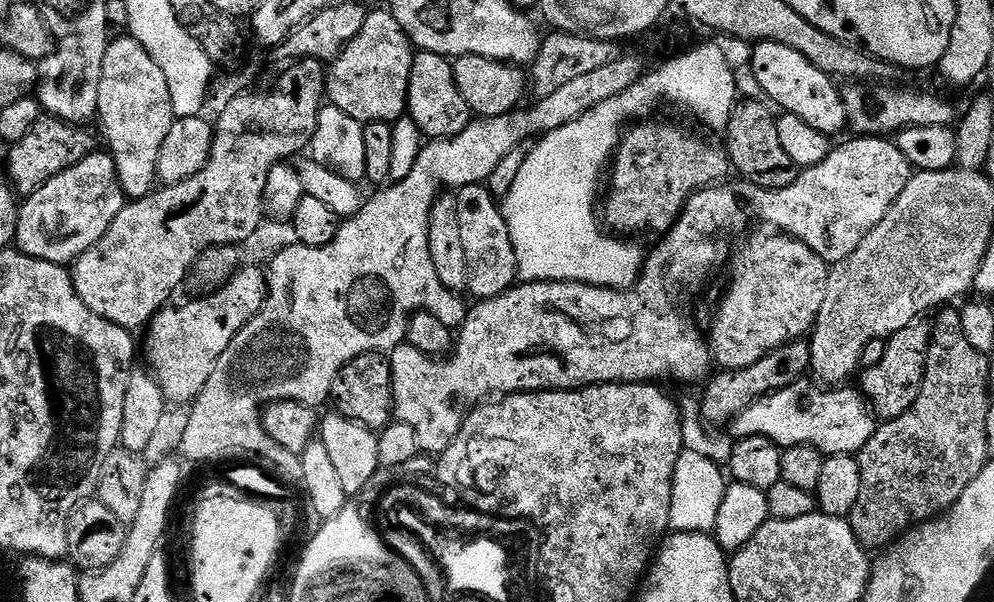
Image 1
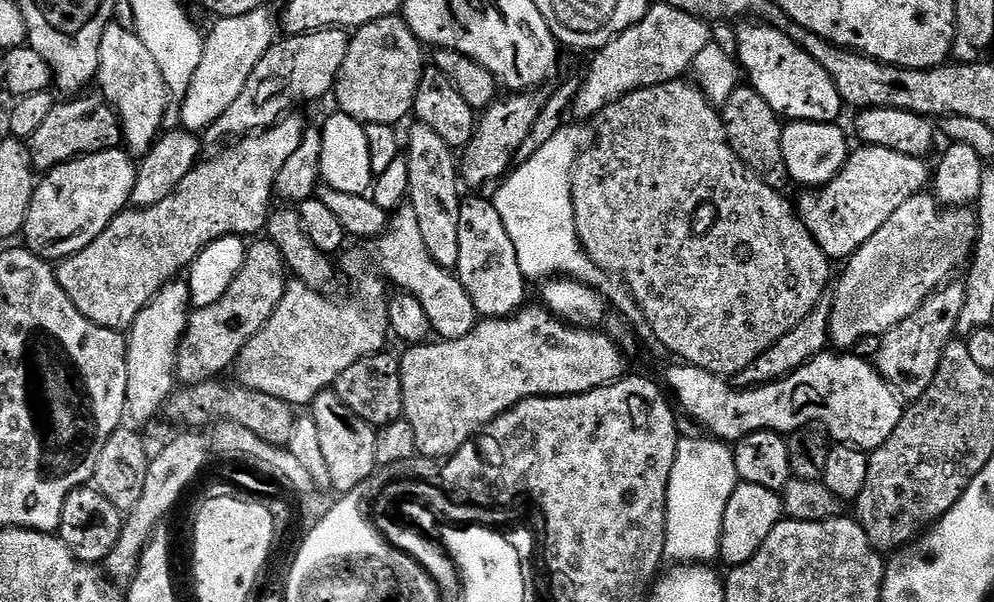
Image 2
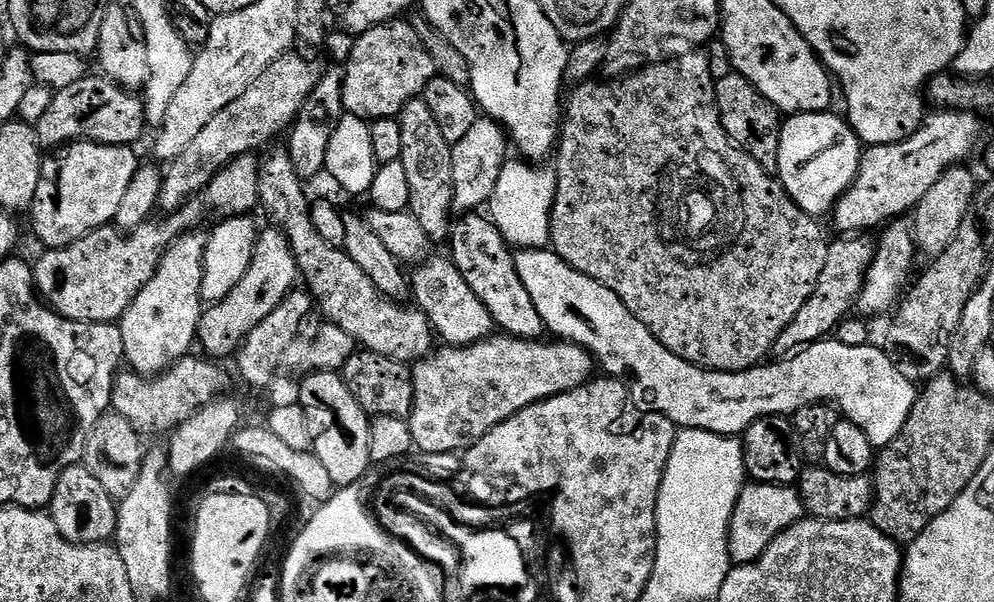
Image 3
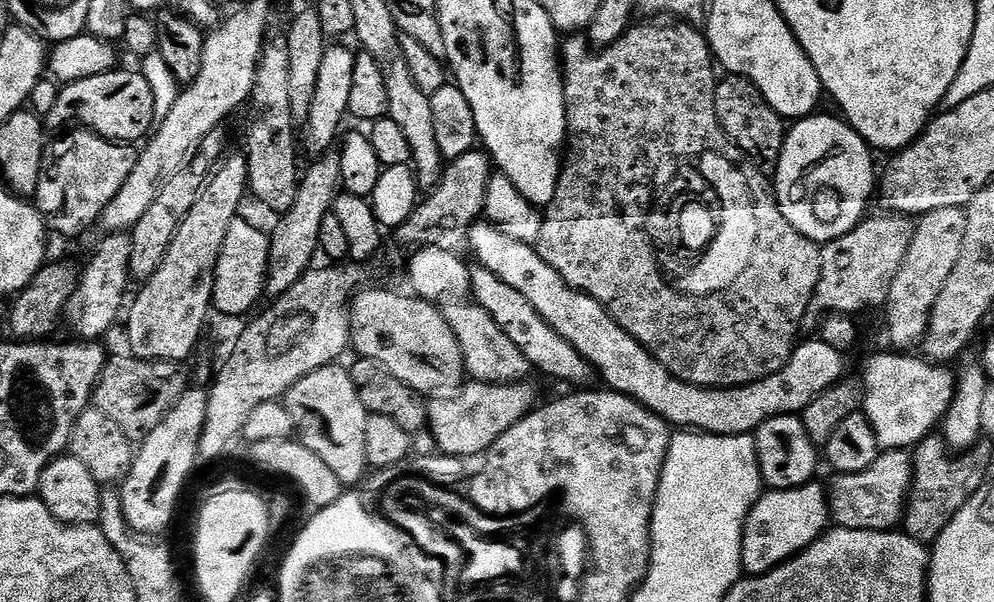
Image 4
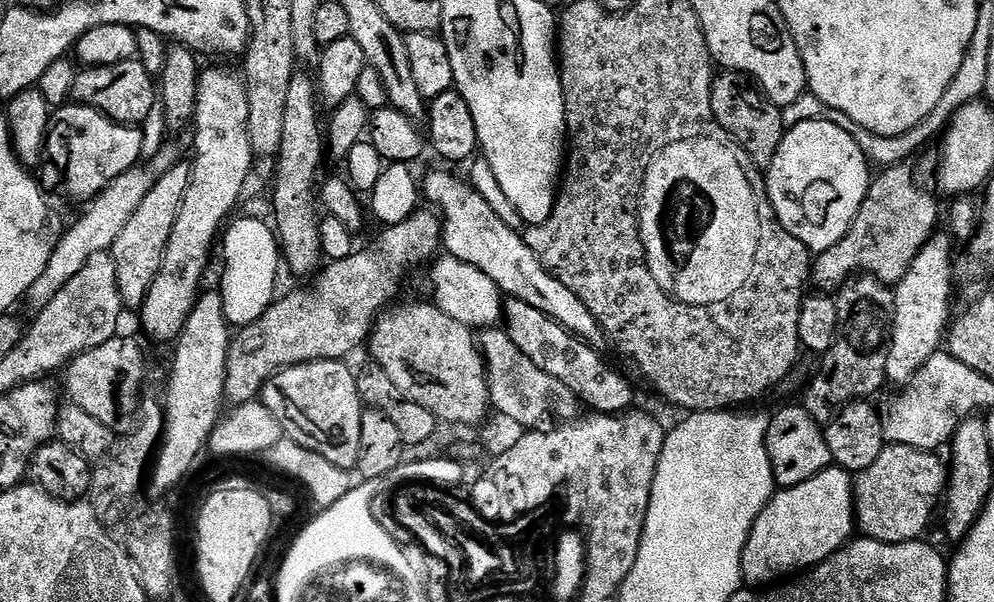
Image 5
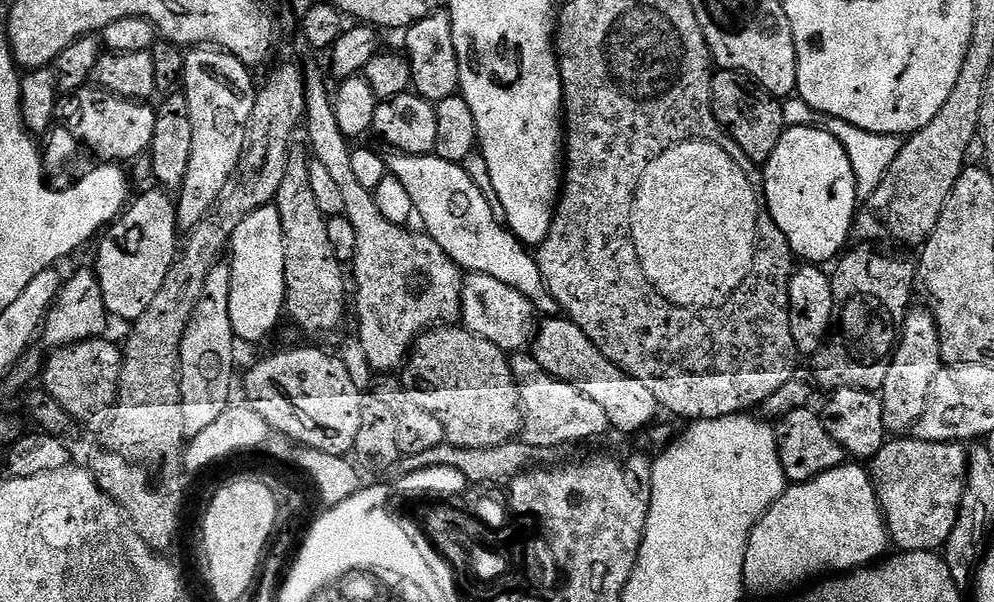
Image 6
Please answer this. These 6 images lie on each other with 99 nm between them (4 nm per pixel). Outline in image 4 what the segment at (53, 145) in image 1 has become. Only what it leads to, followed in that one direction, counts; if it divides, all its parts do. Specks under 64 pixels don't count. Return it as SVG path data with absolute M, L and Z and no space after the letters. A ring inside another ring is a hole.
M117 66L106 74L94 74L94 78L82 78L63 85L58 102L54 102L54 110L50 110L46 118L49 129L72 124L89 132L97 132L107 140L127 145L136 142L132 140L143 141L156 123L154 90L150 90L150 82L146 82L143 71L127 72L123 66Z

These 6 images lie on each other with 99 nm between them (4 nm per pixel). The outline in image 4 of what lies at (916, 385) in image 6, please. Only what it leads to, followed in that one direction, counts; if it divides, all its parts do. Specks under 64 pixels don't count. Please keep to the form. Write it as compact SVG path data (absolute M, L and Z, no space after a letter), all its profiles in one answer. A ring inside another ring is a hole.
M963 207L930 210L919 217L915 225L906 258L902 258L894 286L890 286L886 305L888 340L893 344L889 345L896 350L912 350L915 344L917 347L923 341L934 302L938 302L938 294L942 294L946 278L950 278L958 263L958 254L962 254L962 238L966 238L966 211Z

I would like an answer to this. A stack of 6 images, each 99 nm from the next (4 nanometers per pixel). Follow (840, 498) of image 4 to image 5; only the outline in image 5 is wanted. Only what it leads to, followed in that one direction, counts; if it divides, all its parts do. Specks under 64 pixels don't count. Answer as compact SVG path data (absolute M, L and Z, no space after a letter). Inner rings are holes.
M888 444L874 466L855 473L852 498L856 506L859 531L878 542L910 542L921 539L932 524L936 503L941 503L950 475L935 451L924 452L914 446Z

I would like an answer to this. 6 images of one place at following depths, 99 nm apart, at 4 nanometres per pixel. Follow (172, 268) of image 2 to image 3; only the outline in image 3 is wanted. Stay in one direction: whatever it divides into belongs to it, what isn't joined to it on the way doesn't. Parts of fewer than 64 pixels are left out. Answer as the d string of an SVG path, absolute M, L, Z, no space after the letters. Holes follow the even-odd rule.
M249 154L230 161L203 192L164 218L161 224L139 224L128 235L112 226L100 228L70 246L45 251L32 269L41 301L66 319L98 324L119 321L150 278L154 278L168 248L181 236L199 229L196 227L207 218L208 212L213 212L216 218L244 218L252 214L248 212L257 211L261 165L258 160L256 164L256 158Z

